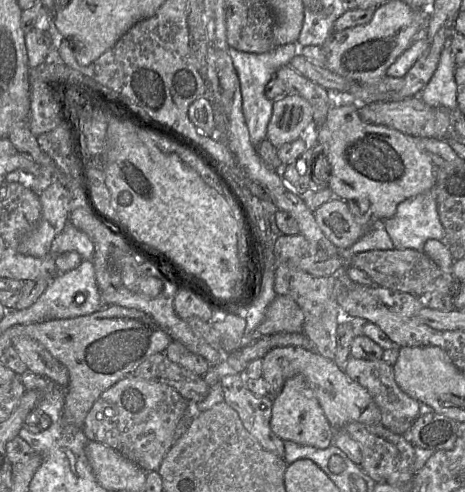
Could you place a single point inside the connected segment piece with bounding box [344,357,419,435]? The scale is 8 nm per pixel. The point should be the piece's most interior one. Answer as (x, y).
(399, 411)

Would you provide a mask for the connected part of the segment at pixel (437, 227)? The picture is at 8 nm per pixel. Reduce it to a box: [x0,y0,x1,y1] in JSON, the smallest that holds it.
[384,189,445,252]

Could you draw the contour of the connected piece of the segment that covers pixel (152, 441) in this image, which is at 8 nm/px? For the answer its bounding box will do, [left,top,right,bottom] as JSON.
[82,378,188,472]

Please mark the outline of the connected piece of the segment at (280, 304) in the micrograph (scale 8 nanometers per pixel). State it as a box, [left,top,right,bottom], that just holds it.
[256,295,304,335]

